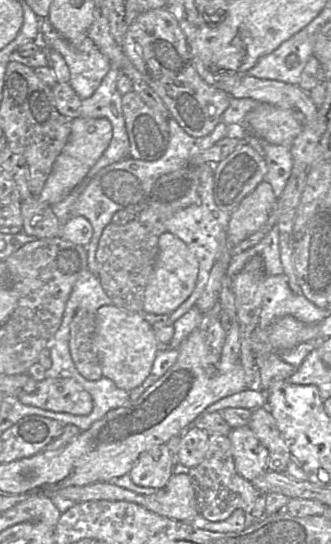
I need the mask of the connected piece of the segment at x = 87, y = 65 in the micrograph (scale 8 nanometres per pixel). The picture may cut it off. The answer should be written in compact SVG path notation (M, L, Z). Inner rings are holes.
M48 19L40 22L42 46L57 50L65 59L70 73L69 83L80 99L93 95L111 68L111 62L90 37L73 46L51 25Z

